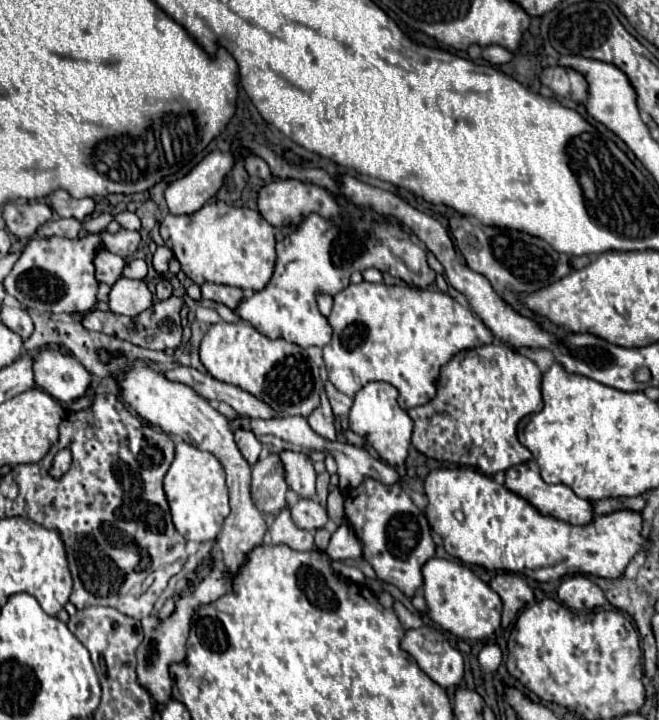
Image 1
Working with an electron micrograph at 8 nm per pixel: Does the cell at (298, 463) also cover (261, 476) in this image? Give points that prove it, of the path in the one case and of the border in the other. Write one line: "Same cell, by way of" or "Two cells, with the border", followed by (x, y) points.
Two cells, with the border (277, 452), (278, 456), (280, 457), (280, 462), (282, 462), (282, 466), (284, 467), (284, 480), (288, 483), (289, 488)

